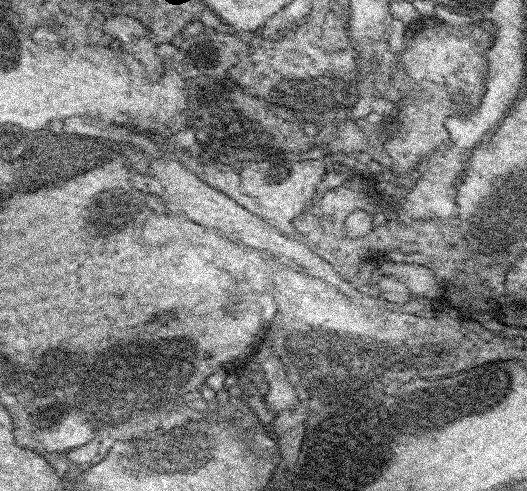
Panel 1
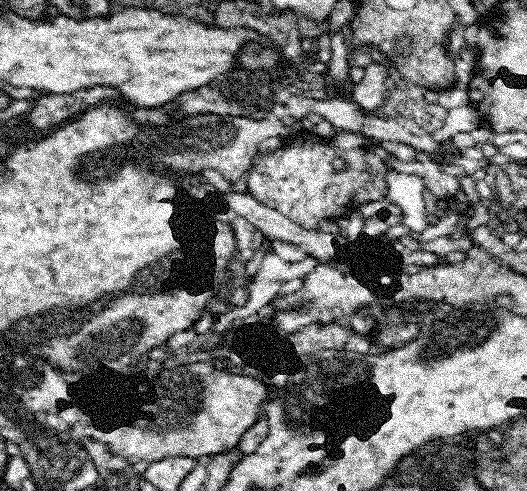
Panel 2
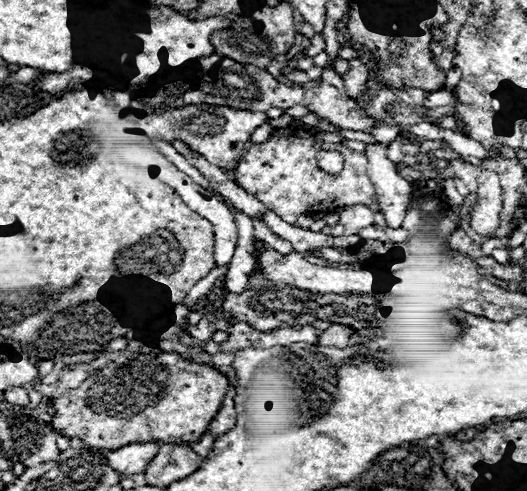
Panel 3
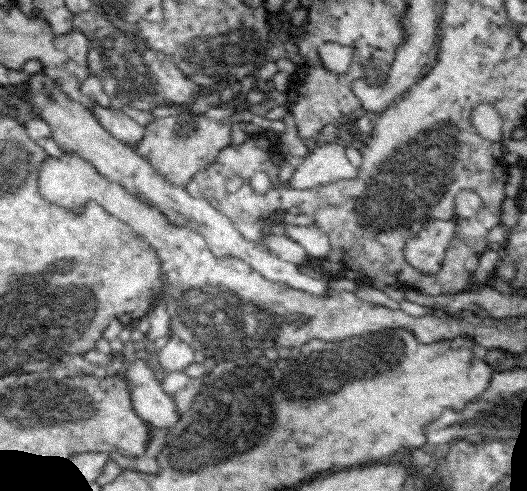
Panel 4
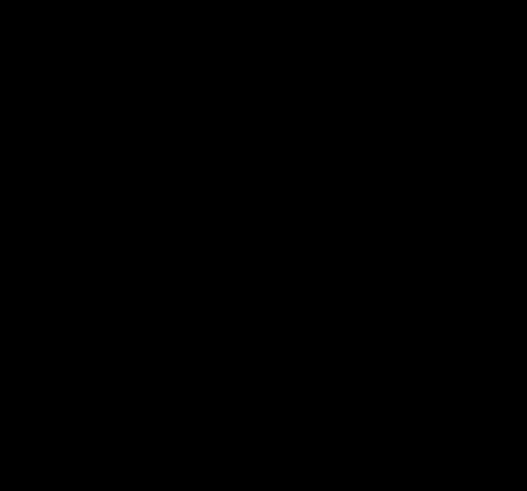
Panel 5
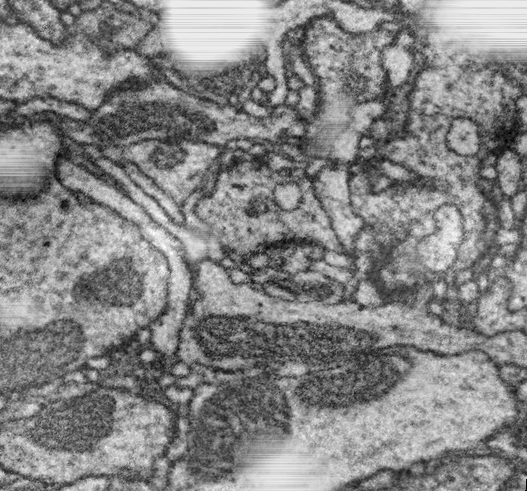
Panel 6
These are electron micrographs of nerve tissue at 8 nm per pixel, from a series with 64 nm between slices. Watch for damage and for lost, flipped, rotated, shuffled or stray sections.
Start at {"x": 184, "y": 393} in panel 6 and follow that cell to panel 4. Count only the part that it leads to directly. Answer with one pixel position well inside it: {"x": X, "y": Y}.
{"x": 172, "y": 384}

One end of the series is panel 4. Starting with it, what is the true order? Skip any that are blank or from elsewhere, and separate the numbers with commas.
4, 1, 6, 3, 2

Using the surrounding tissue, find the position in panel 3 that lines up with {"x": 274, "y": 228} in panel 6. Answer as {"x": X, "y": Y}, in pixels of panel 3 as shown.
{"x": 317, "y": 196}

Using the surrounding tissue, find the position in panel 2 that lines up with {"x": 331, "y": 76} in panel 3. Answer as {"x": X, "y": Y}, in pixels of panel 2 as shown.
{"x": 340, "y": 82}

